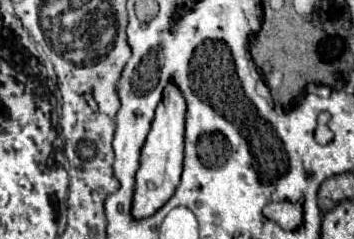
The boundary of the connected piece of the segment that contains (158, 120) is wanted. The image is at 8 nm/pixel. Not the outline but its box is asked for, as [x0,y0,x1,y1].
[131,84,185,220]

